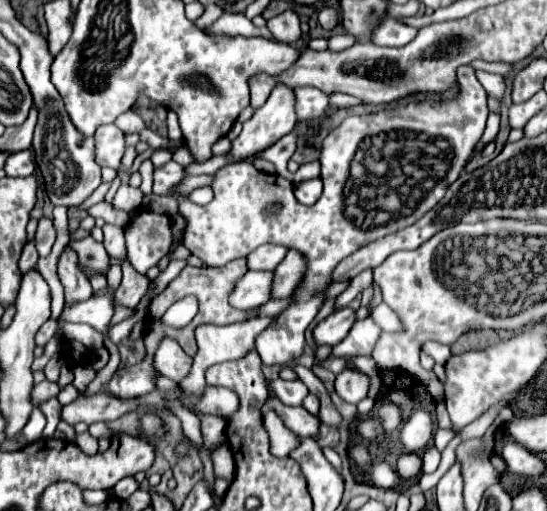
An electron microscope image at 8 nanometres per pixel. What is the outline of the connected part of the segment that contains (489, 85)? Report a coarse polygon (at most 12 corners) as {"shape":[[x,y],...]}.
{"shape":[[478,71],[478,81],[490,97],[502,103],[506,79]]}

